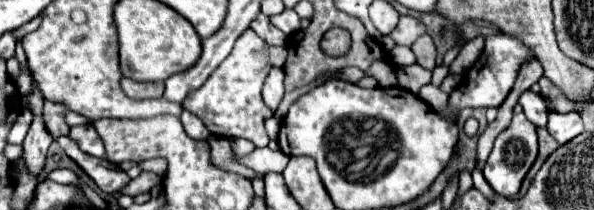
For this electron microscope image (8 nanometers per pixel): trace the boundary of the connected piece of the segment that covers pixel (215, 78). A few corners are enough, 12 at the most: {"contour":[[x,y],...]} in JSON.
{"contour":[[244,30],[182,106],[224,138],[268,146],[270,46]]}

